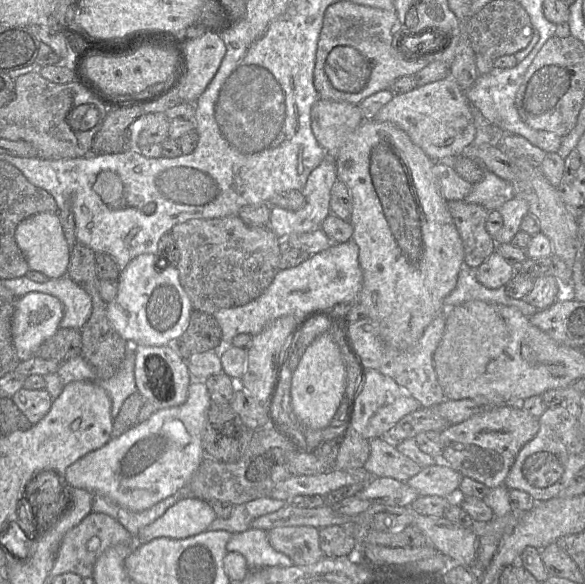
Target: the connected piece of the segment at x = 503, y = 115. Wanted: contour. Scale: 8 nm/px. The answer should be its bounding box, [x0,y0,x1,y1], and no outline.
[465,23,561,154]

